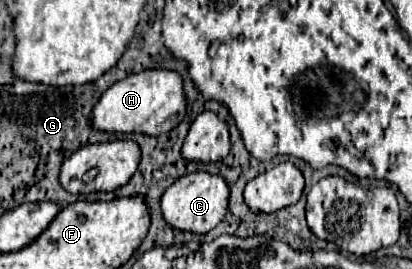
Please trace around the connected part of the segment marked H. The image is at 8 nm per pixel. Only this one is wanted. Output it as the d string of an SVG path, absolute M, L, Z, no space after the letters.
M151 68L113 84L95 104L91 122L97 130L105 132L141 132L159 136L173 130L183 120L185 110L187 98L183 90L183 78L173 70Z

